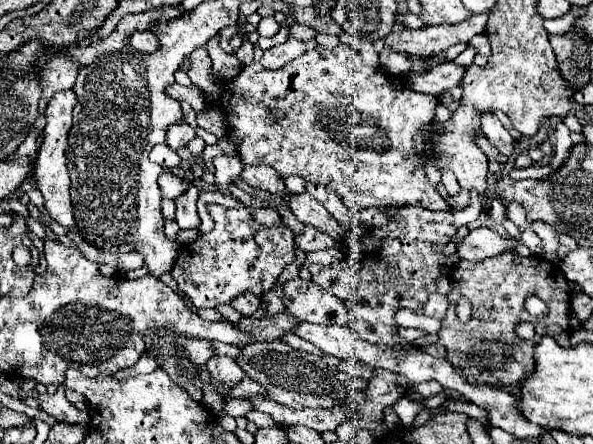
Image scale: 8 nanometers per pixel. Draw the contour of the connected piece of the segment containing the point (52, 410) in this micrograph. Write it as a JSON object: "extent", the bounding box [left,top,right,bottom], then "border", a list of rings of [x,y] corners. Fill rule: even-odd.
{"extent":[37,386,89,424],"border":[[[59,386],[53,396],[51,394],[39,394],[37,402],[39,402],[41,410],[45,410],[47,414],[51,414],[59,422],[67,422],[67,424],[85,424],[85,422],[89,422],[89,414],[77,410],[65,398],[65,388],[63,386]]]}

